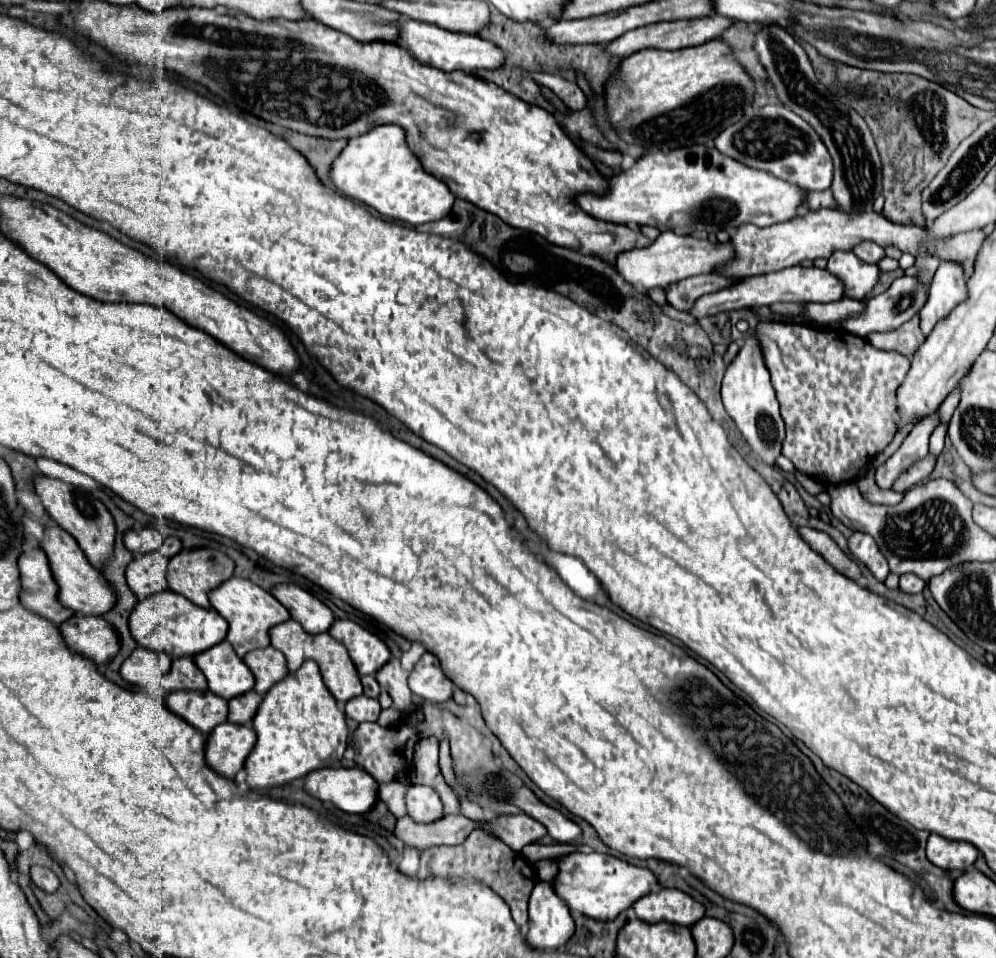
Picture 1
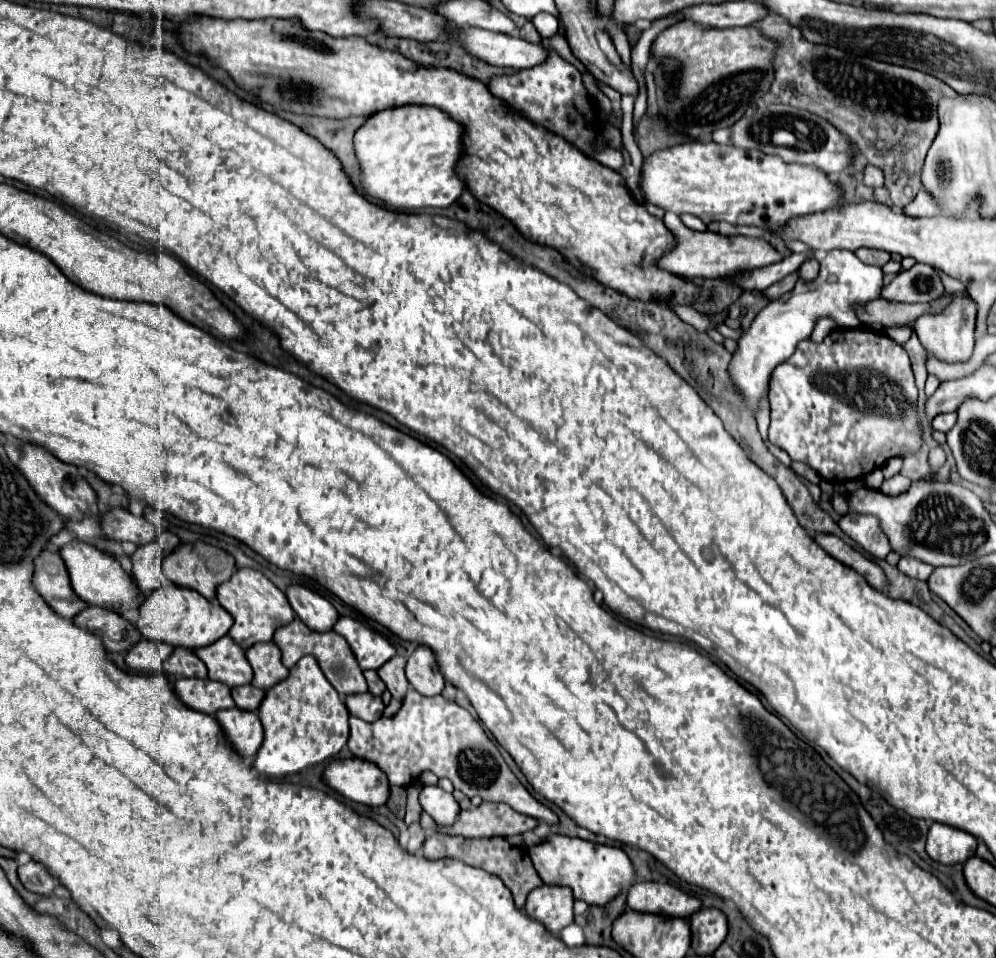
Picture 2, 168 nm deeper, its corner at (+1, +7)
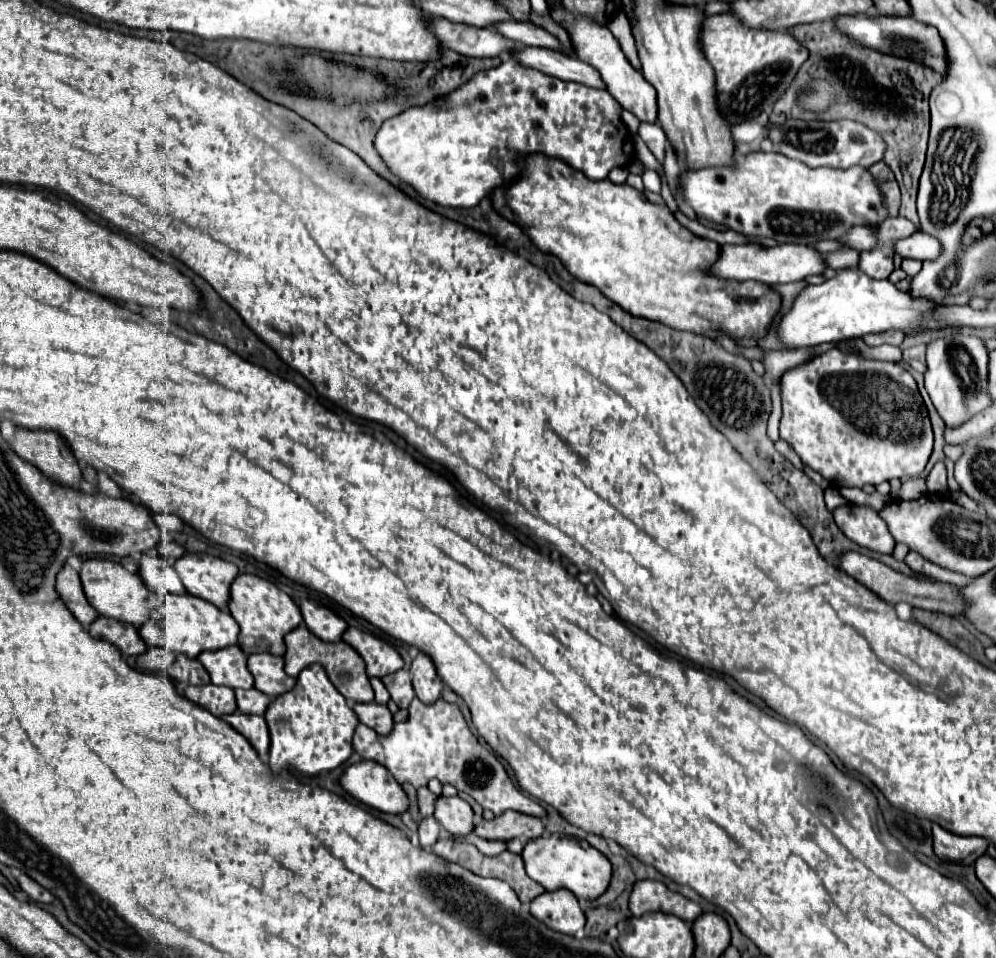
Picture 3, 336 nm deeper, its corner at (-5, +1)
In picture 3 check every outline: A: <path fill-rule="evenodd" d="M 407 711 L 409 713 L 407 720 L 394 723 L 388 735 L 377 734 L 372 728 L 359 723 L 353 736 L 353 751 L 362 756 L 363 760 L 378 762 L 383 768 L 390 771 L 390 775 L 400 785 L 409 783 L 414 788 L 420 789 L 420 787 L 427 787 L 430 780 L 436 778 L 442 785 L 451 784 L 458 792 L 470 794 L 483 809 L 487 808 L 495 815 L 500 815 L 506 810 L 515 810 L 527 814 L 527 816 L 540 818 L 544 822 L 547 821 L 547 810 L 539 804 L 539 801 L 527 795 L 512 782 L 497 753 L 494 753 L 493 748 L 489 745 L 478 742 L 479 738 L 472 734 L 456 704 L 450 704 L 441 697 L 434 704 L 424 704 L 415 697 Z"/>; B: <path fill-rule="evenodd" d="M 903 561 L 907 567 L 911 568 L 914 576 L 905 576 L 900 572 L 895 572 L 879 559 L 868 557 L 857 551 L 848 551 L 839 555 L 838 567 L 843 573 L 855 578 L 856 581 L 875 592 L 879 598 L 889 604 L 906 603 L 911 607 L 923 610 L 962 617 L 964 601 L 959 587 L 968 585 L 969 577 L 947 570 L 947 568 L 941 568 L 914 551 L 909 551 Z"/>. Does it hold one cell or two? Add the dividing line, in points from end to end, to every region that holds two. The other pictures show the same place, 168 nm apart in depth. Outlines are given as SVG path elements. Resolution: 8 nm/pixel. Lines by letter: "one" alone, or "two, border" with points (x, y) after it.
A: one
B: two, border (914, 576), (918, 575), (934, 579), (938, 582), (954, 583), (958, 587)

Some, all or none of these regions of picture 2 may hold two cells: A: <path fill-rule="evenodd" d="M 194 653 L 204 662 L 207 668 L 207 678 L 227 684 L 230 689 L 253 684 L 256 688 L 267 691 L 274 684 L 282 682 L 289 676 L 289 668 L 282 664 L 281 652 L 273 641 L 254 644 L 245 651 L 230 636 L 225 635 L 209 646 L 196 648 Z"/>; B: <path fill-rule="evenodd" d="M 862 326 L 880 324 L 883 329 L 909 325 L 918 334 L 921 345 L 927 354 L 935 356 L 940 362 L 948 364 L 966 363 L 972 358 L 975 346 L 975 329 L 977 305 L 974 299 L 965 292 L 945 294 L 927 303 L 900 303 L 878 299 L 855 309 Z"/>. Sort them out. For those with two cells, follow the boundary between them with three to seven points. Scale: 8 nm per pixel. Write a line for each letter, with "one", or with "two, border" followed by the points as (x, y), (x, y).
A: two, border (245, 651), (245, 657), (252, 670), (251, 683)
B: two, border (950, 295), (950, 301), (941, 312), (921, 315), (912, 325)

